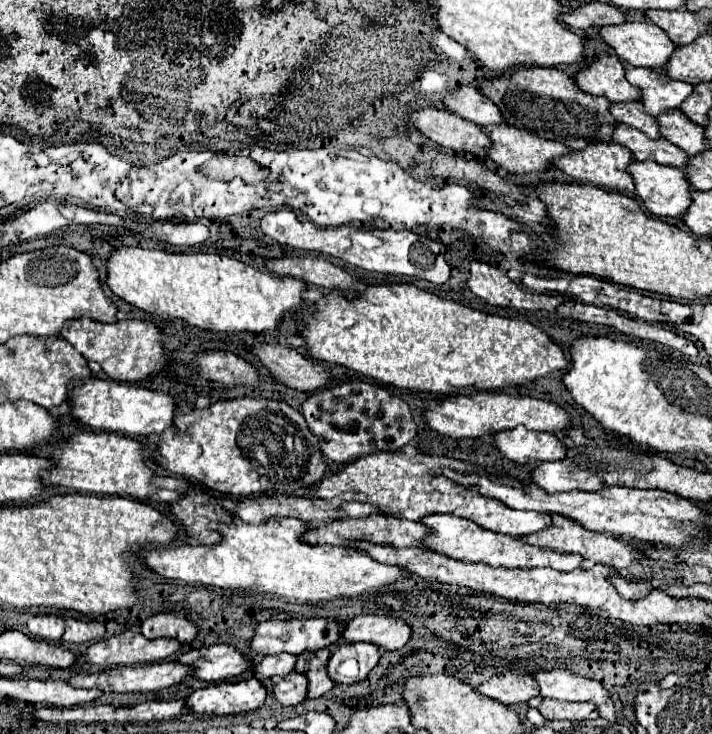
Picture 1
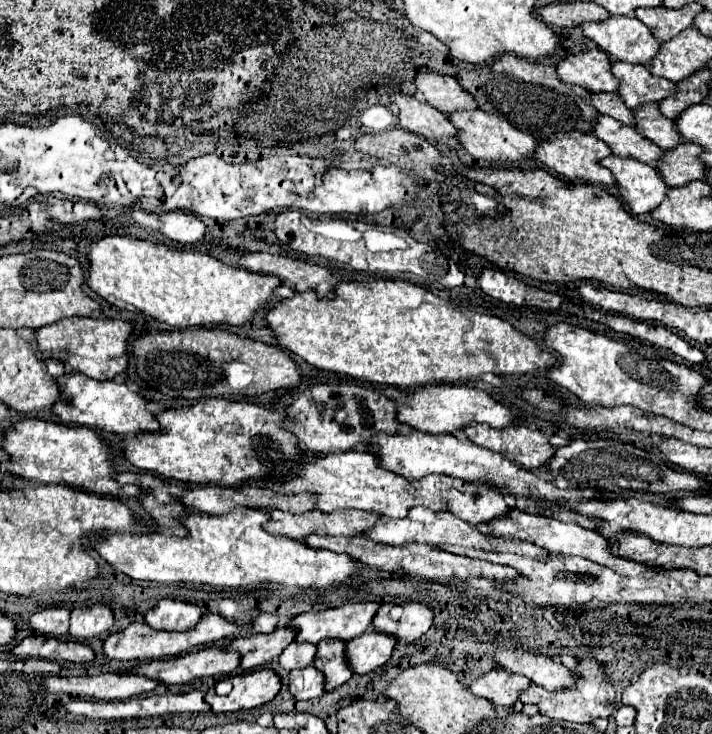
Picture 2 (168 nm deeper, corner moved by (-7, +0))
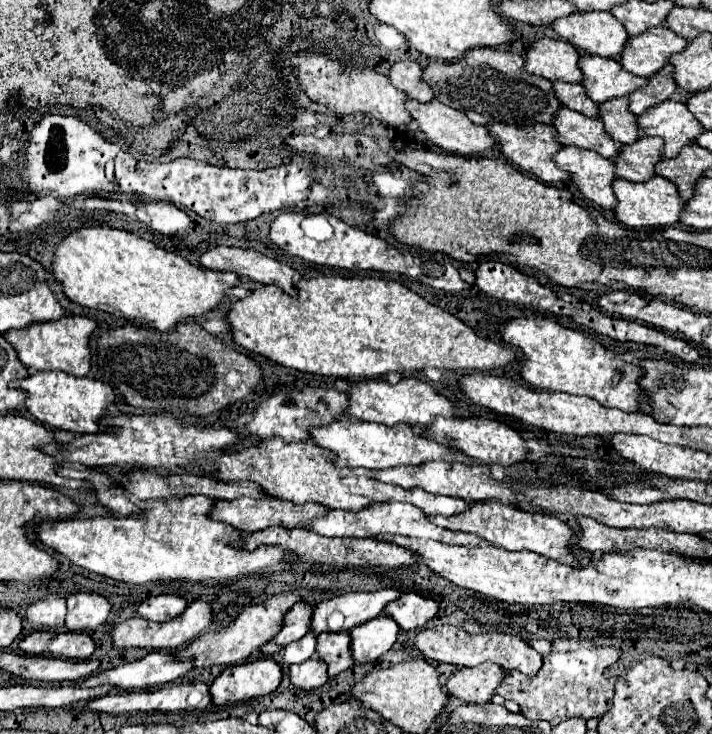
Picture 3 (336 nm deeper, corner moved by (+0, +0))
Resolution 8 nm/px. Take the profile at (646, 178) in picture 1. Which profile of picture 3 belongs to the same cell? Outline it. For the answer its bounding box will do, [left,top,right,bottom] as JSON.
[553,145,617,209]

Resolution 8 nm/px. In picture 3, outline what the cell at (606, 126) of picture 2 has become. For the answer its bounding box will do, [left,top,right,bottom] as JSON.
[553,107,621,159]

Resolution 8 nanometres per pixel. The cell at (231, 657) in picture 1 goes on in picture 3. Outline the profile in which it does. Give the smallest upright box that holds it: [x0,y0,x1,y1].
[271,601,313,655]

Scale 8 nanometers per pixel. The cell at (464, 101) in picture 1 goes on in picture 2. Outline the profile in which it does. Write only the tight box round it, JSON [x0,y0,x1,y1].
[414,73,476,113]

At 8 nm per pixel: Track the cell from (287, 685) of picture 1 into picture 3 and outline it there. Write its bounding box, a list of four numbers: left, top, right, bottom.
[291,659,329,689]

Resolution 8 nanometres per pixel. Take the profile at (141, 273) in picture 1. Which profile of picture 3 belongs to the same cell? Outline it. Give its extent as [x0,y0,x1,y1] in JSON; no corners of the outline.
[51,227,239,331]

